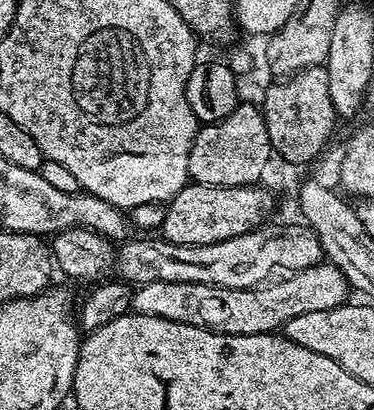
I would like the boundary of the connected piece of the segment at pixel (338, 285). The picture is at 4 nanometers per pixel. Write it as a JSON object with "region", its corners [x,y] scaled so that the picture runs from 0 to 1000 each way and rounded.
{"region":[[[856,641],[824,656],[791,656],[749,676],[757,676],[749,685],[727,683],[722,690],[687,695],[679,705],[604,705],[602,700],[540,695],[537,690],[422,685],[420,690],[374,695],[358,707],[350,727],[350,754],[388,768],[420,768],[430,778],[463,778],[473,788],[505,788],[516,798],[567,802],[575,812],[687,817],[690,812],[733,812],[754,805],[757,793],[773,788],[773,778],[794,778],[794,768],[818,768],[824,759],[880,759],[930,732],[928,683],[898,646]]]}

